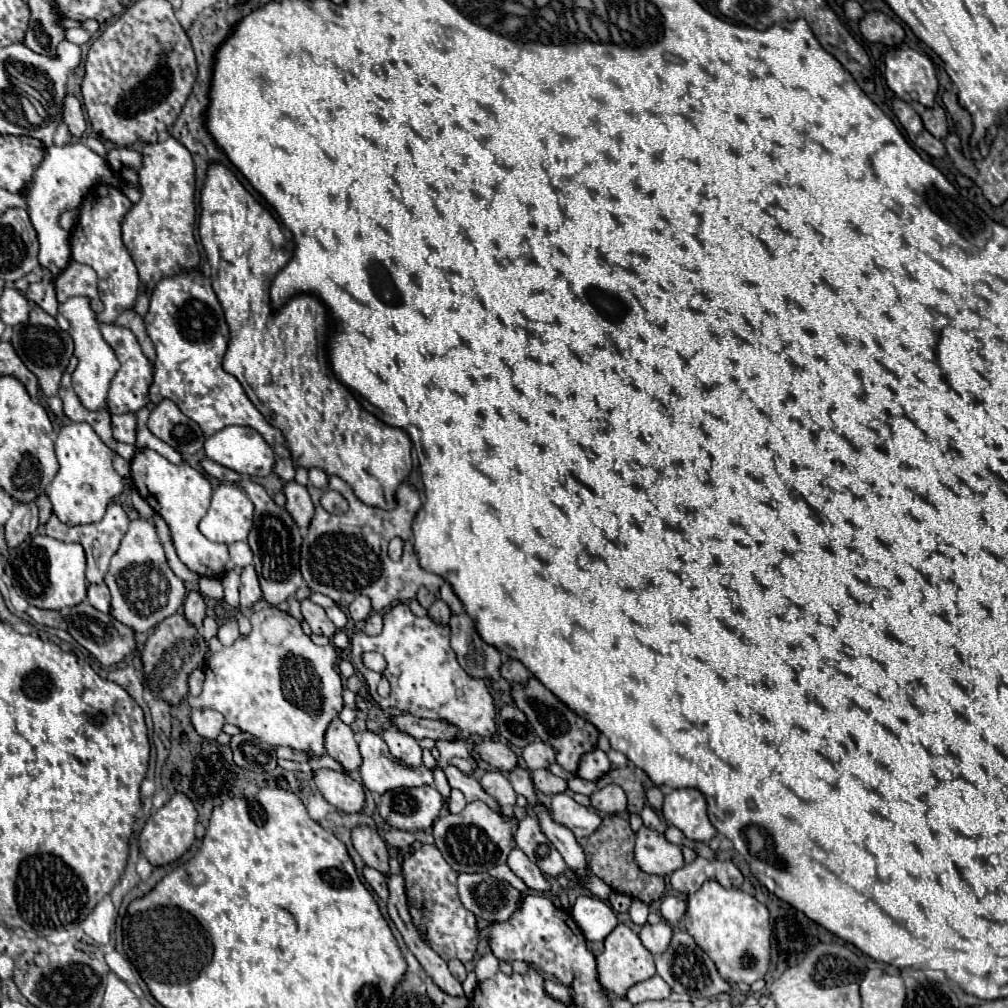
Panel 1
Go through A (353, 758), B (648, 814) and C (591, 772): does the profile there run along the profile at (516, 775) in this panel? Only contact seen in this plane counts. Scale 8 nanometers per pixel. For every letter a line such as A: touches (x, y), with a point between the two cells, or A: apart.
A: apart
B: apart
C: apart

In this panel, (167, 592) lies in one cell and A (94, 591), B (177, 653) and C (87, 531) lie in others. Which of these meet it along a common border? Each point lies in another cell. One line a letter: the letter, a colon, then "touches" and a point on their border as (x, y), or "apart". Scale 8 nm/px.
A: touches (109, 595)
B: touches (163, 620)
C: touches (116, 551)

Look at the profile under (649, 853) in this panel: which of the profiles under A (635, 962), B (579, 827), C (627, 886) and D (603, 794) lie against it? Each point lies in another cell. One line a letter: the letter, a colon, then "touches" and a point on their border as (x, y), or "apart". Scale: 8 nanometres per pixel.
A: apart
B: apart
C: touches (638, 864)
D: apart

